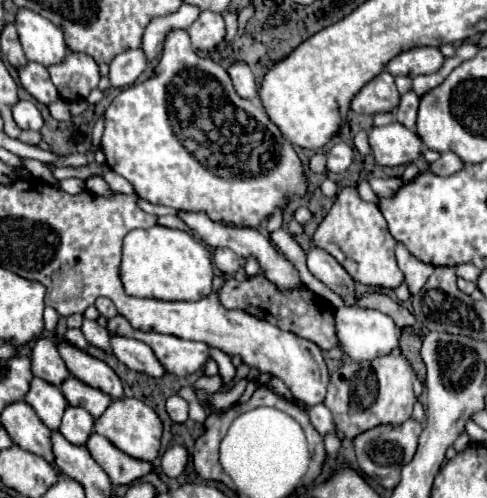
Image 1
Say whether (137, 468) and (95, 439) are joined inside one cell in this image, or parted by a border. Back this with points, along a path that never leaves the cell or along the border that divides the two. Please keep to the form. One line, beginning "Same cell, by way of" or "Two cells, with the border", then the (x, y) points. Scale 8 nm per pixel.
Same cell, by way of (116, 454)

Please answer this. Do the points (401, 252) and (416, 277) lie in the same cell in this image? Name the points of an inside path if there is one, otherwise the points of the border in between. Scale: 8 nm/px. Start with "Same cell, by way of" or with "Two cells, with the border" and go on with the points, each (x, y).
Same cell, by way of (405, 268)

